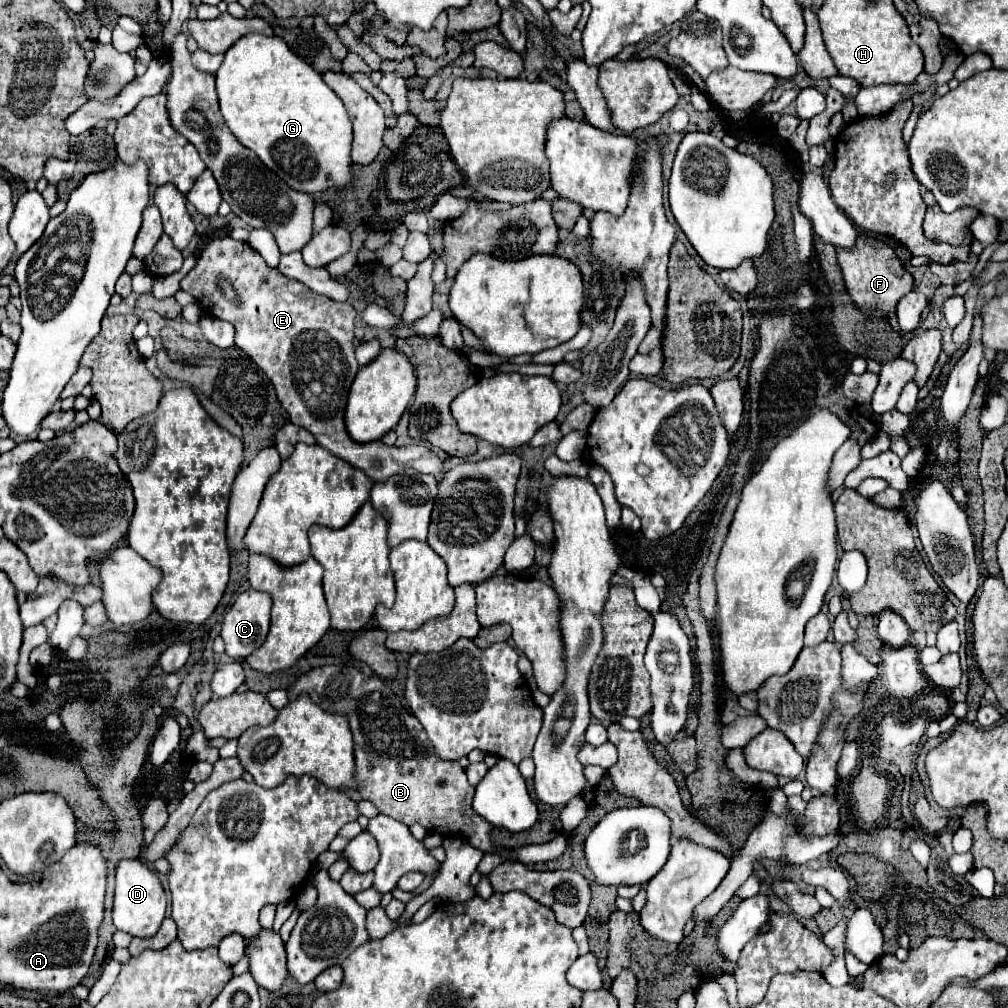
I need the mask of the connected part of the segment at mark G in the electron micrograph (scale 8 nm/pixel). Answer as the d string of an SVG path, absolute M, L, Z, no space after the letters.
M248 34L234 42L216 72L216 90L222 116L238 142L256 152L256 156L290 188L312 194L332 186L340 188L350 182L352 124L346 108L342 100L326 86L322 76L308 62L302 62L302 58L298 58L282 38Z

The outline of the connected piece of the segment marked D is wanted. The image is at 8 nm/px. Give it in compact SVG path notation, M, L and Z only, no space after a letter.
M120 860L116 864L116 892L114 892L114 926L132 936L152 936L158 932L166 912L166 894L158 874L140 860Z

